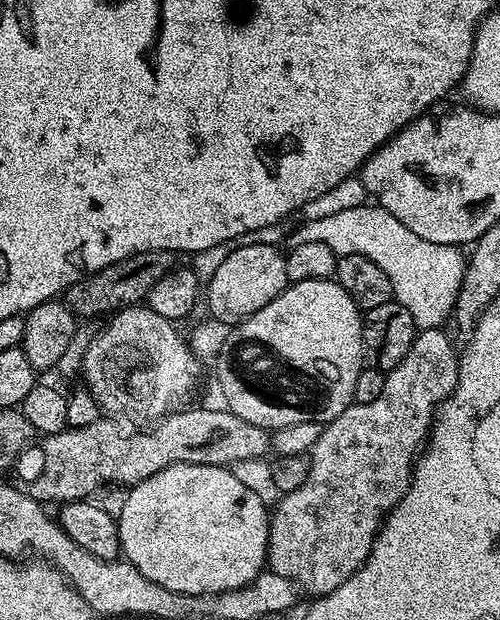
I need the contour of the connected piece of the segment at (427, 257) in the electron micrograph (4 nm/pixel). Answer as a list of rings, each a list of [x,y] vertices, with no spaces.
[[[364,203],[361,207],[340,211],[325,219],[303,221],[300,226],[291,239],[289,237],[291,245],[325,243],[336,258],[365,255],[365,259],[373,259],[373,263],[389,275],[389,283],[393,283],[395,292],[394,300],[400,301],[405,311],[413,315],[413,323],[420,330],[440,328],[443,320],[452,316],[465,268],[465,253],[460,246],[429,243],[429,239],[413,235],[405,223],[393,219],[389,211],[374,203]]]

